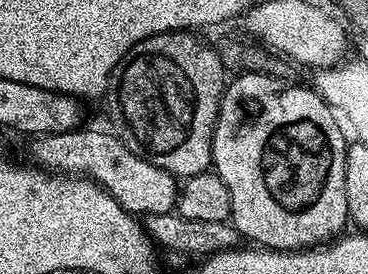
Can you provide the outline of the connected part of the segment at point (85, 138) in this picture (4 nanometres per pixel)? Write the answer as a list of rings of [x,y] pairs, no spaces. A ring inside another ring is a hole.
[[[77,129],[67,131],[61,135],[41,135],[33,138],[29,142],[32,144],[28,147],[29,153],[32,154],[31,162],[49,173],[63,173],[68,177],[83,177],[92,180],[93,183],[97,183],[99,187],[108,191],[110,197],[114,197],[114,201],[118,201],[118,205],[122,205],[122,209],[126,209],[137,217],[175,212],[176,196],[178,194],[177,176],[170,174],[166,169],[158,169],[158,165],[150,165],[150,161],[130,153],[130,149],[126,149],[124,142],[111,130],[84,130]]]

